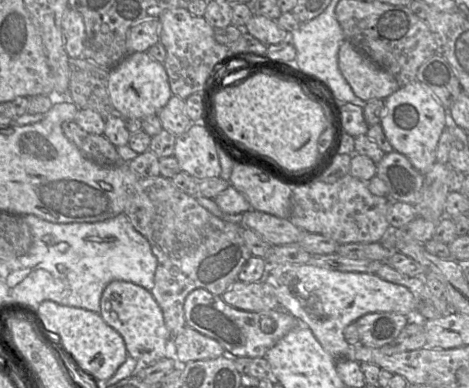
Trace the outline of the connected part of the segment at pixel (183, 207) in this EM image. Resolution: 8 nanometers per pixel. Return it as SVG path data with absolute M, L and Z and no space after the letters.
M162 176L139 179L127 200L124 214L148 240L157 258L151 293L162 309L171 339L186 326L184 302L188 294L203 288L222 296L238 280L242 266L252 256L242 237L243 225L214 216L195 197L182 192L171 179Z

